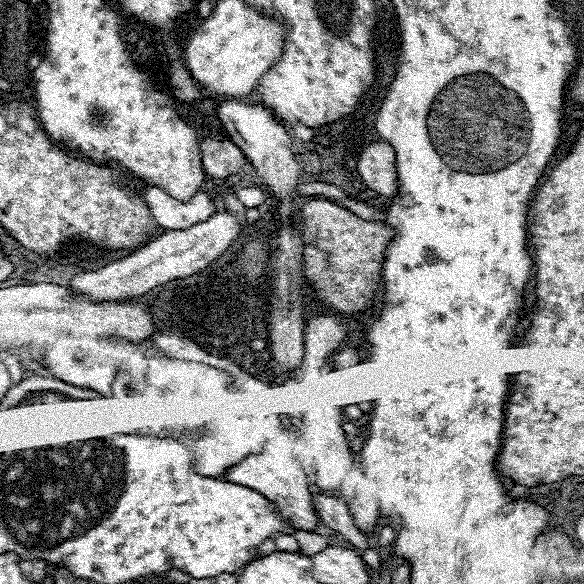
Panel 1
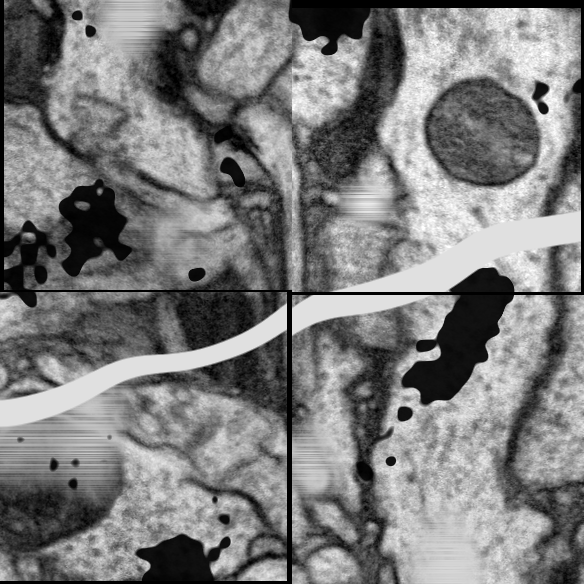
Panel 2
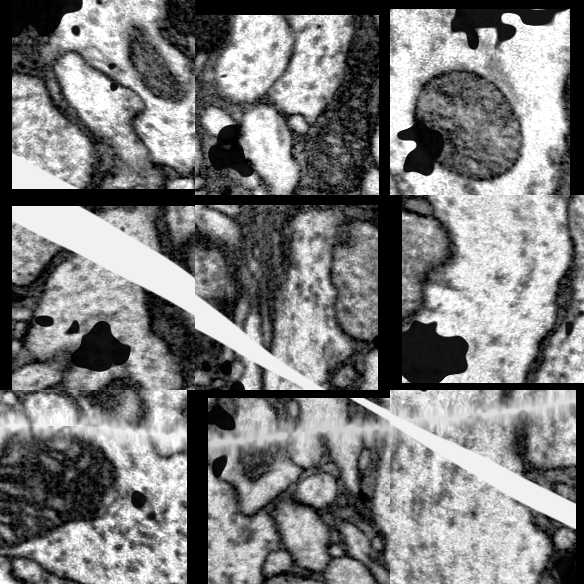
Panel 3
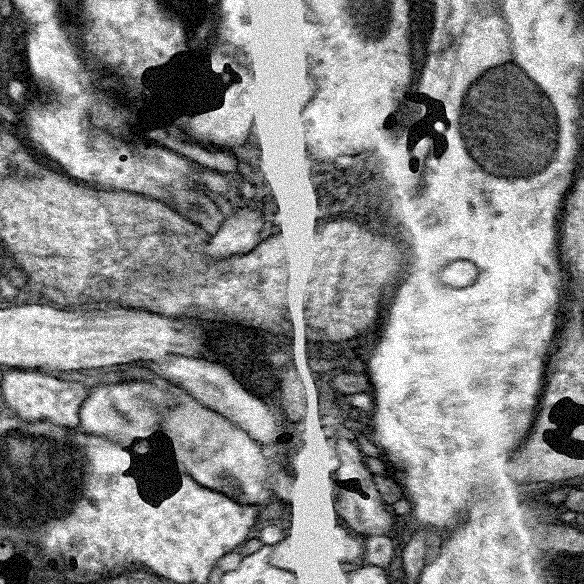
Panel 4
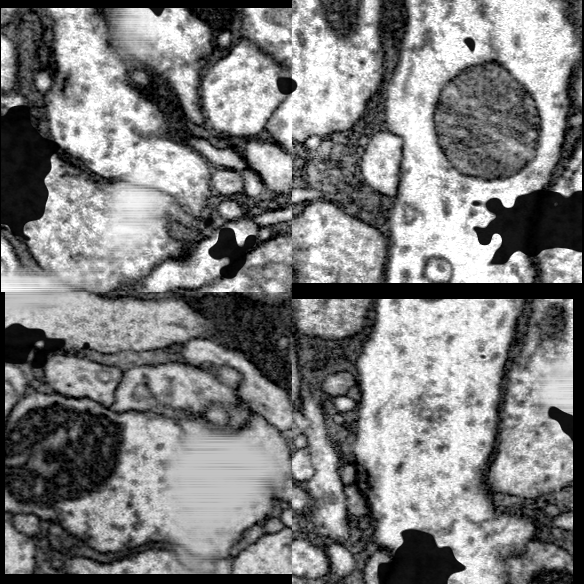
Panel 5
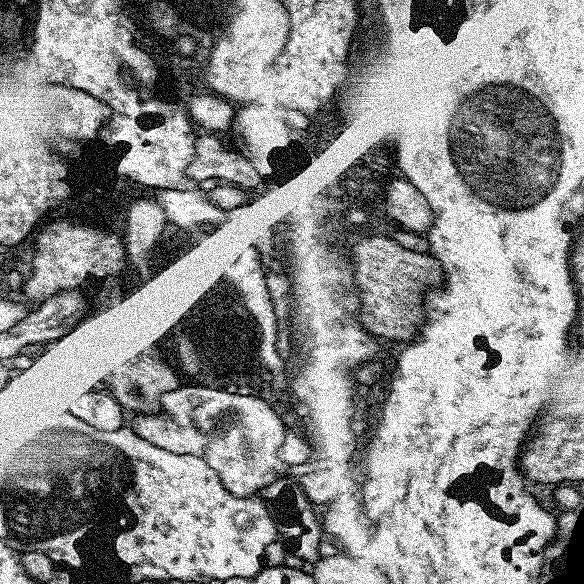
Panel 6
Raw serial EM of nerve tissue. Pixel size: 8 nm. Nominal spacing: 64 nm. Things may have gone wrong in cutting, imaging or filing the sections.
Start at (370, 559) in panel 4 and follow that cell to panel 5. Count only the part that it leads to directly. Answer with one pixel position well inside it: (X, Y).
(343, 563)

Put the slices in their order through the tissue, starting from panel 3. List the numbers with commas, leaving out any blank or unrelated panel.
3, 6, 2, 1, 5, 4

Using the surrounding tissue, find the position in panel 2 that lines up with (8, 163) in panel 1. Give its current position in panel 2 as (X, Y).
(12, 159)

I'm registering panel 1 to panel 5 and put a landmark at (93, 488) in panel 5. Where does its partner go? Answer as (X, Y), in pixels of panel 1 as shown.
(98, 519)

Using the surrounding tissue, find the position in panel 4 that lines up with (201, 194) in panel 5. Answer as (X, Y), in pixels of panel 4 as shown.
(197, 200)

